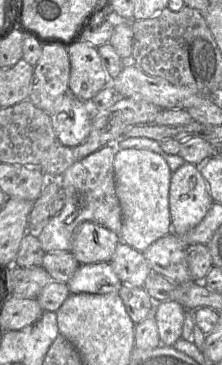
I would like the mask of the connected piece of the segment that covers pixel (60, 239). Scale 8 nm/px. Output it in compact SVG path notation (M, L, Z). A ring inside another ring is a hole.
M118 143L106 145L74 163L60 176L59 183L64 194L63 209L58 215L52 216L41 230L28 231L36 233L45 253L71 252L72 236L75 229L87 221L97 223L120 236L122 229L122 210L116 194L114 175L114 157L118 151L120 151L118 150Z

